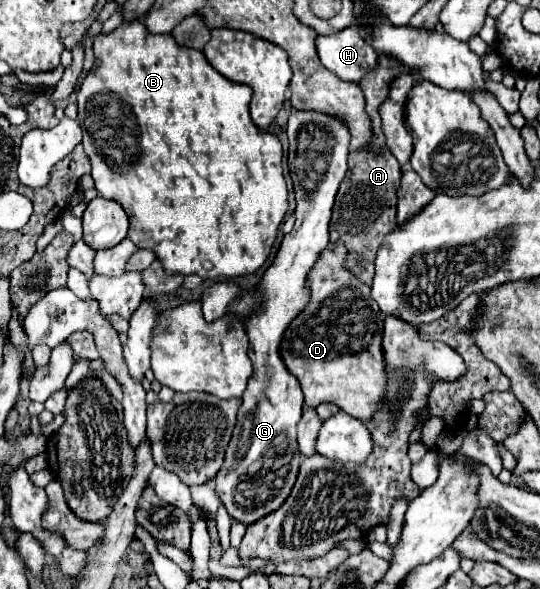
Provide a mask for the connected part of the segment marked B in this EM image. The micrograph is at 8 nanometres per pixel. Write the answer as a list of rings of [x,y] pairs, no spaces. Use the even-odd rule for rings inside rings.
[[[131,22],[131,24],[121,24],[115,28],[111,34],[95,36],[93,44],[95,52],[95,66],[83,80],[79,94],[77,94],[77,106],[79,106],[79,126],[83,130],[83,146],[85,152],[91,160],[91,176],[95,180],[95,188],[103,198],[119,202],[127,216],[129,216],[129,234],[127,238],[137,246],[137,248],[147,248],[151,250],[163,264],[167,274],[199,274],[201,278],[215,280],[215,278],[235,278],[235,276],[245,276],[253,274],[259,270],[267,256],[271,254],[273,242],[279,232],[279,224],[283,222],[283,216],[289,208],[289,198],[287,198],[287,184],[283,178],[283,168],[281,168],[281,142],[277,136],[269,132],[261,132],[251,116],[249,116],[249,100],[251,100],[251,88],[243,84],[235,84],[227,80],[225,76],[219,76],[209,64],[207,58],[199,50],[183,48],[179,46],[171,34],[159,34],[159,36],[149,36],[145,24],[141,22]]]

